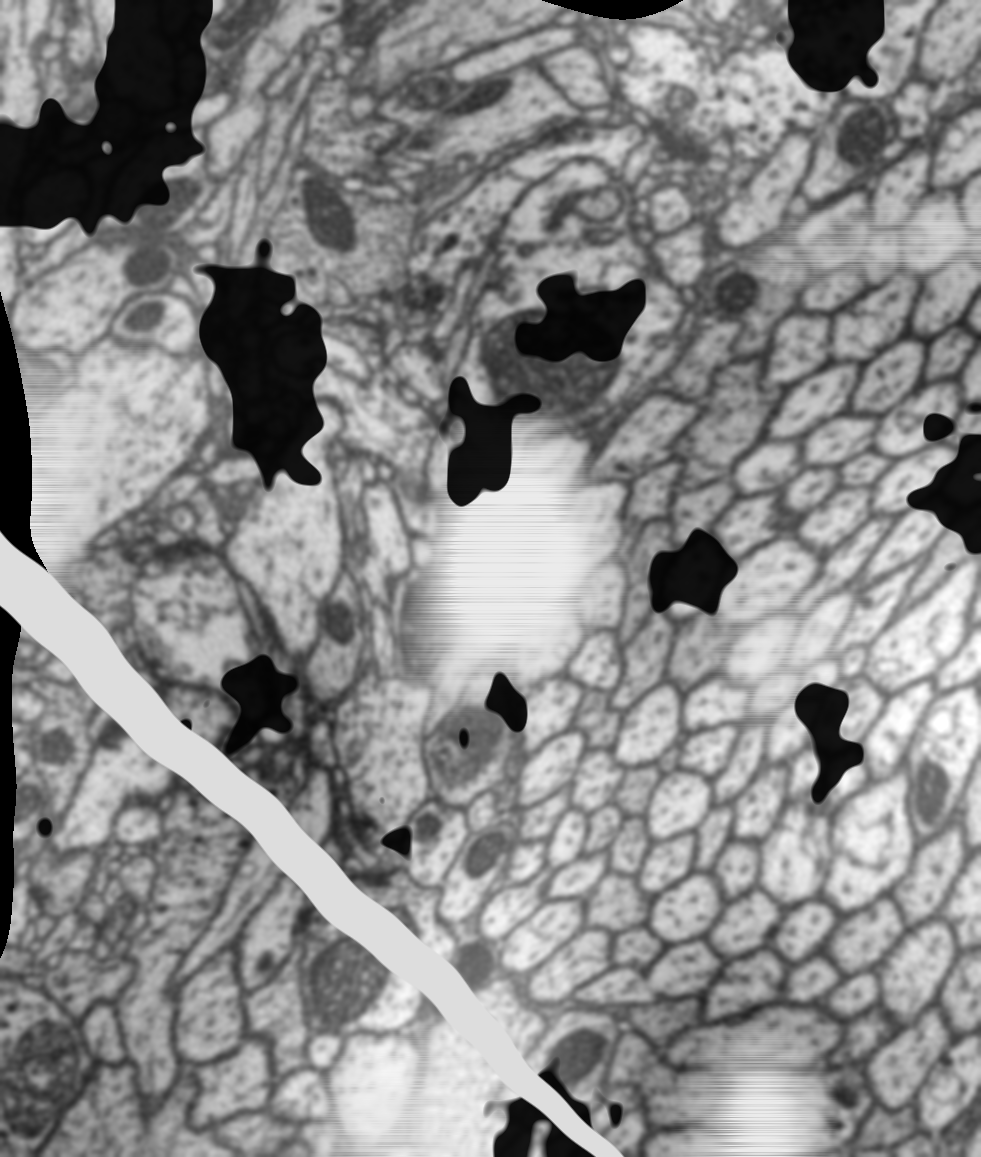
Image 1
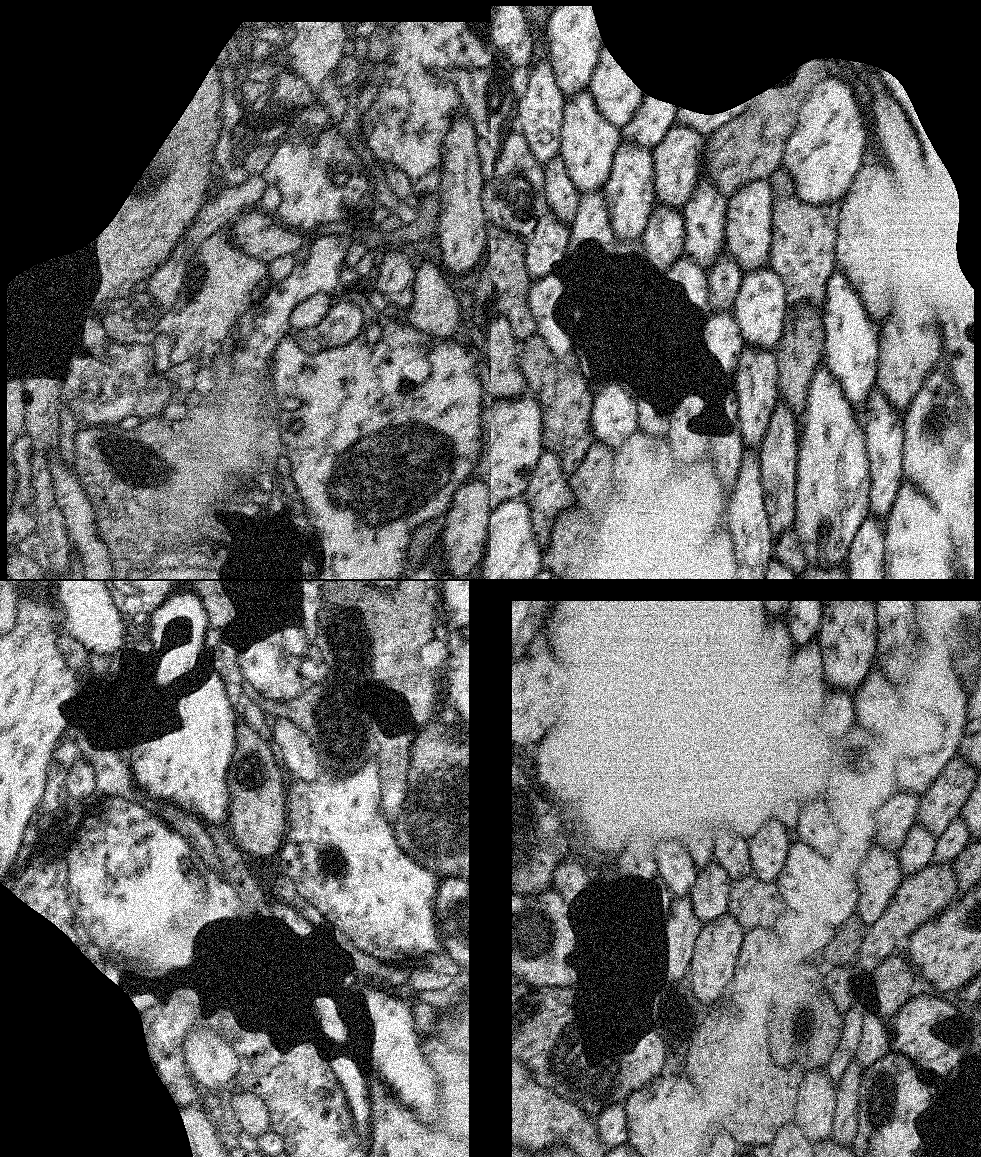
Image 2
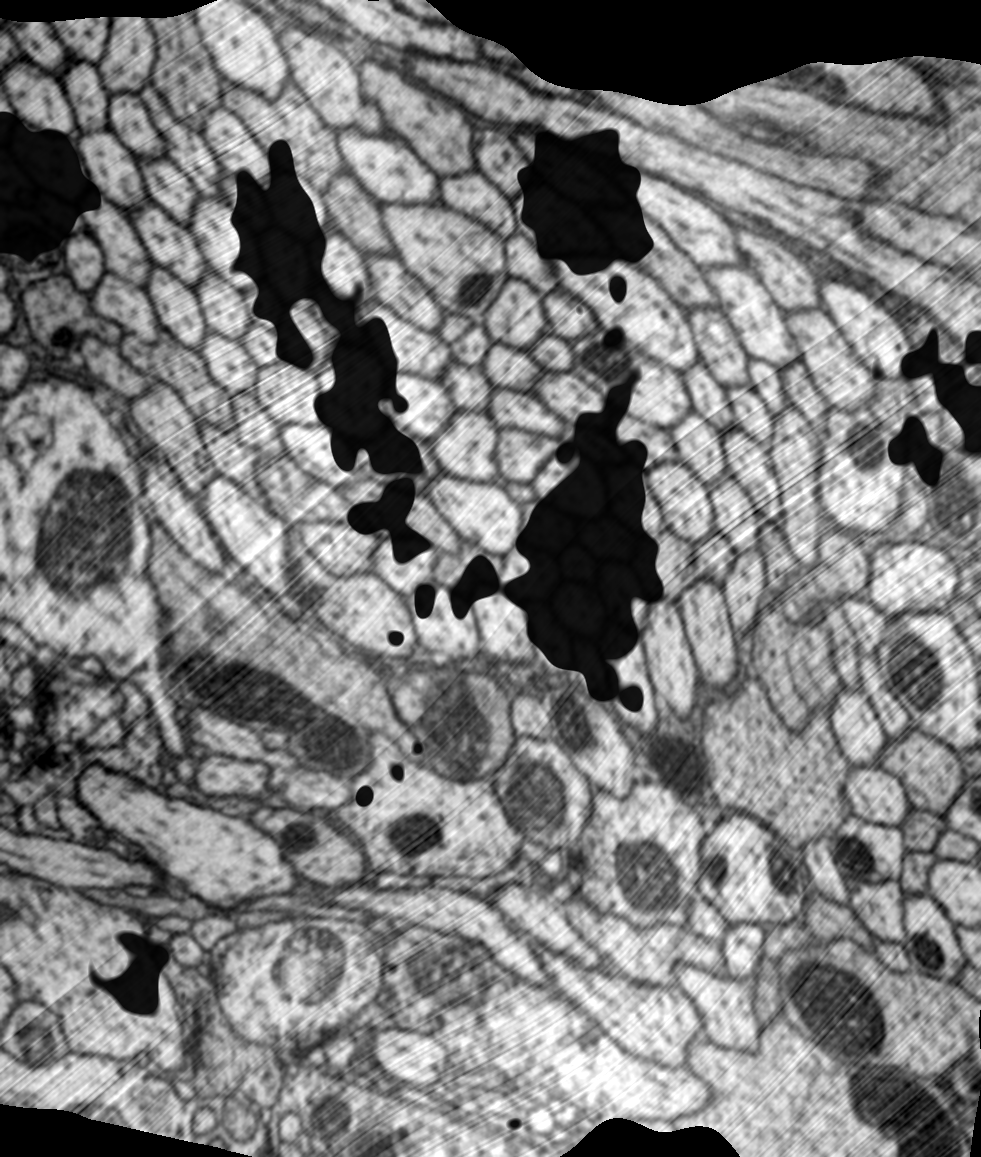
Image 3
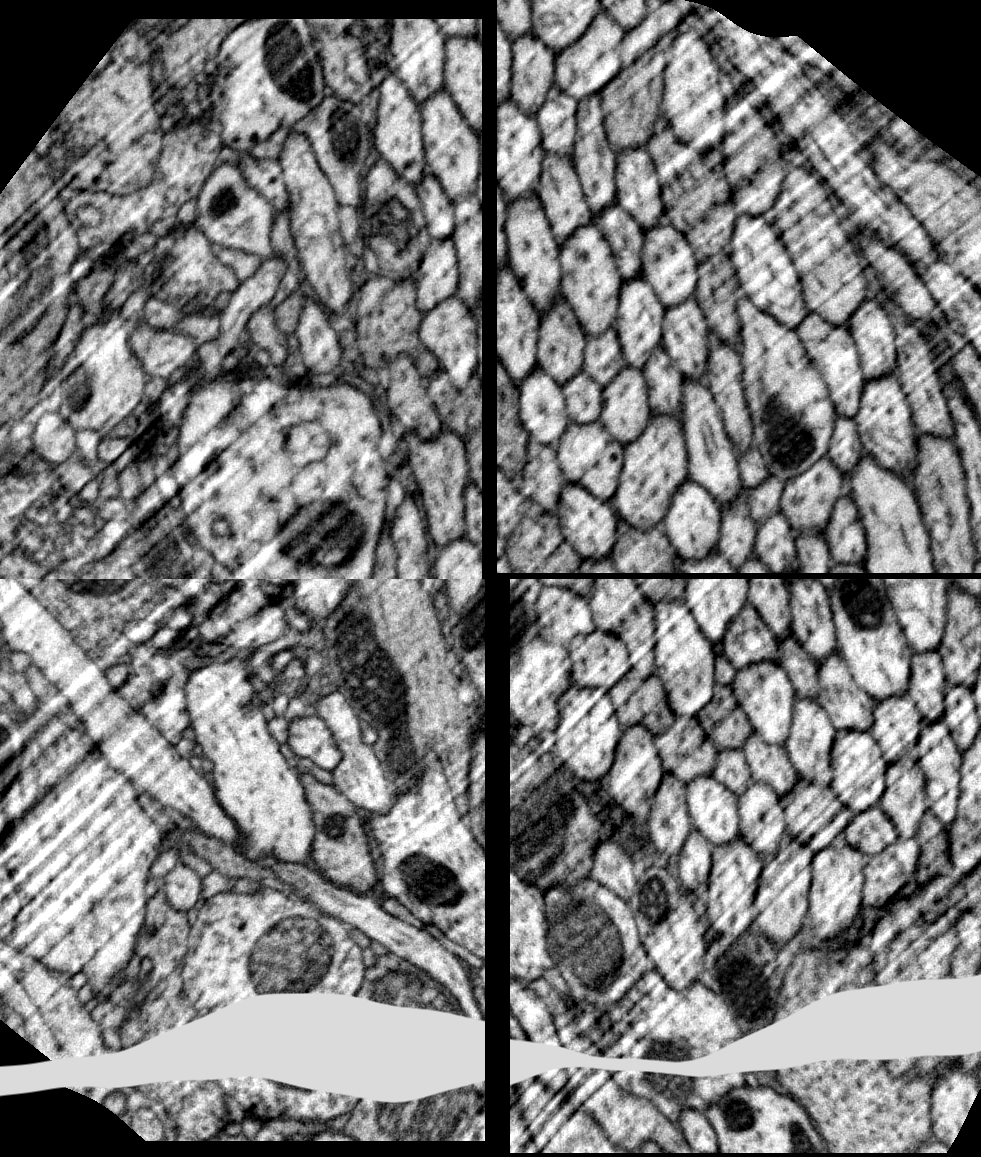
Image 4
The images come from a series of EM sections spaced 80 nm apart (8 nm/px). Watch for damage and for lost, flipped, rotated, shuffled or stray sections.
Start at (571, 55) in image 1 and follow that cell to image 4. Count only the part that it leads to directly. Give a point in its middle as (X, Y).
(160, 353)

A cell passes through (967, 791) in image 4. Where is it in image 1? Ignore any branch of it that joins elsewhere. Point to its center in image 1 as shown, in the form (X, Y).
(784, 1037)

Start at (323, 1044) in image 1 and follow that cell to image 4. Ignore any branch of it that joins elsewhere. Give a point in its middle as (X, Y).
(700, 1134)

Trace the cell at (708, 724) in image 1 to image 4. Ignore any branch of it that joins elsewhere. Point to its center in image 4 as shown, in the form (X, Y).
(717, 592)

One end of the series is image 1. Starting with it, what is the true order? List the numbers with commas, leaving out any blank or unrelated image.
1, 2, 3, 4

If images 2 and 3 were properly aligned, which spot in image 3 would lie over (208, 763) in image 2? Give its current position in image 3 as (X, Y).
(267, 868)

